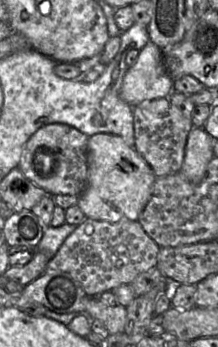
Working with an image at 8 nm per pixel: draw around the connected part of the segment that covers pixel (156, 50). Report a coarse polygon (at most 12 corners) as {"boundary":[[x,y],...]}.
{"boundary":[[149,40],[127,68],[120,98],[133,107],[173,90]]}

